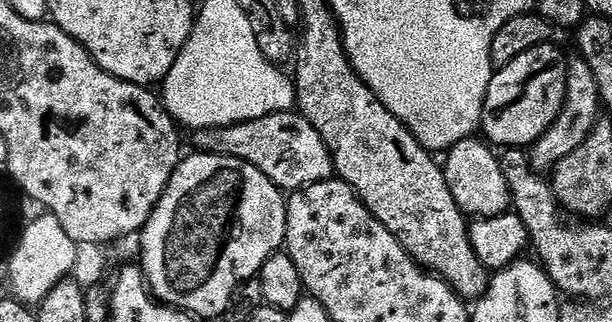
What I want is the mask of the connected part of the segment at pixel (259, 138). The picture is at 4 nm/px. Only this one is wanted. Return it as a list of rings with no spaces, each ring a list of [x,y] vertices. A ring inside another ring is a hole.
[[[295,111],[270,113],[269,116],[254,121],[242,121],[240,124],[226,125],[224,128],[201,128],[191,133],[193,149],[209,152],[211,156],[233,156],[239,160],[250,162],[250,166],[258,166],[270,182],[274,182],[281,190],[295,190],[303,188],[318,180],[333,179],[332,156],[327,146],[322,142],[318,130],[310,126],[310,122],[303,114]]]

